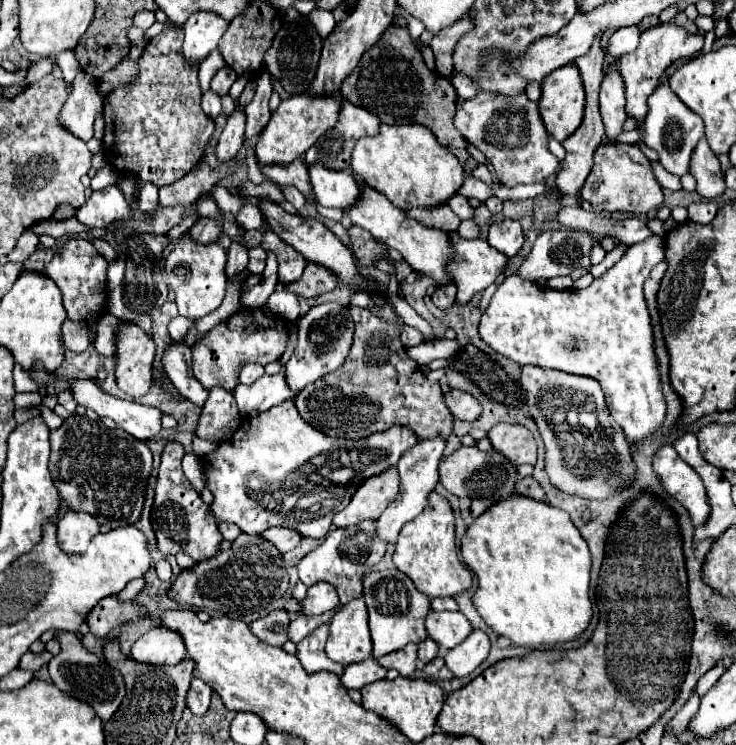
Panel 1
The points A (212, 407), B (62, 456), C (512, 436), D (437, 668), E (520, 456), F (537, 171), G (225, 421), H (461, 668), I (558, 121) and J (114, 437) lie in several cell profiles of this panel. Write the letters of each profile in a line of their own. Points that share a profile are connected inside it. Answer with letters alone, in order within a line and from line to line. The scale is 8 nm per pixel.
A G
B J
C E
D
F
H
I

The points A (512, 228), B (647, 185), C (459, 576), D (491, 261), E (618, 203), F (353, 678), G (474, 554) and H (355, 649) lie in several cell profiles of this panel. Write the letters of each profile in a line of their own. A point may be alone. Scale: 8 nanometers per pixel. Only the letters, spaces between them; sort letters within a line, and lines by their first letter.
A
B E
C
D
F
G
H

